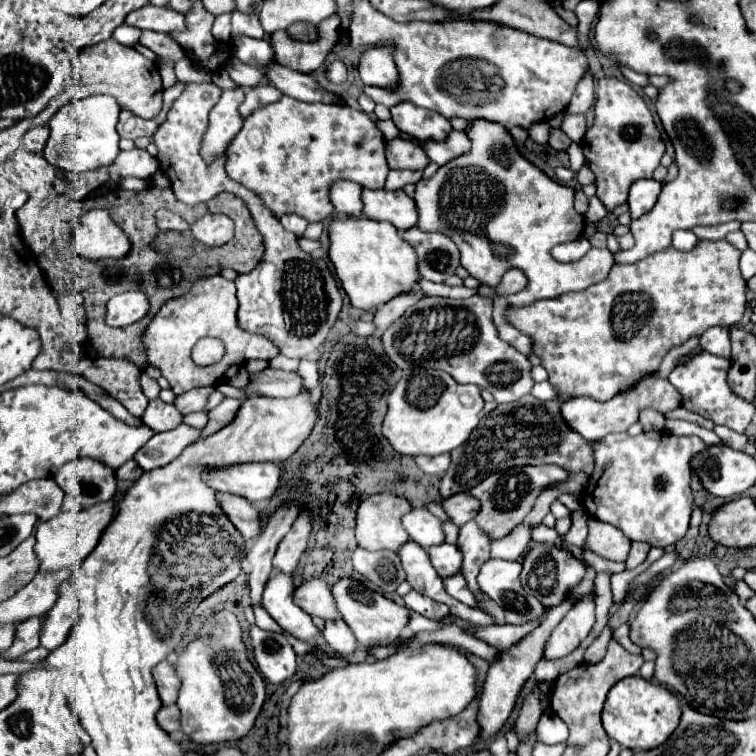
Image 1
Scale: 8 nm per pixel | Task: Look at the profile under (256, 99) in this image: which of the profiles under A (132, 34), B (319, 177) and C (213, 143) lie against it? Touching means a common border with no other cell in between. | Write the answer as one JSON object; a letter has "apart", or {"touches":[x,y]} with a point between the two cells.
{"A":"apart","B":{"touches":[262,105]},"C":{"touches":[240,104]}}

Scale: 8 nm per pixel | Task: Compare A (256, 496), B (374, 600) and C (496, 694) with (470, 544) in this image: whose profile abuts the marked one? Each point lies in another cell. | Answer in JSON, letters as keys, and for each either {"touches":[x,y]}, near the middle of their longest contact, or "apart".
{"A":"apart","B":"apart","C":"apart"}

